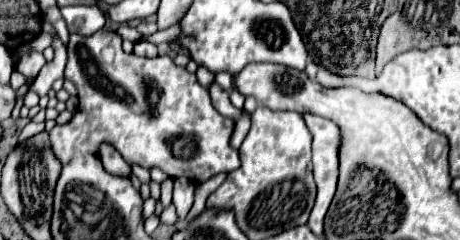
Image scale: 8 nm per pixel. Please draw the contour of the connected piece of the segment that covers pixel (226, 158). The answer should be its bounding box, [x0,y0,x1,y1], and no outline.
[49,29,241,183]

